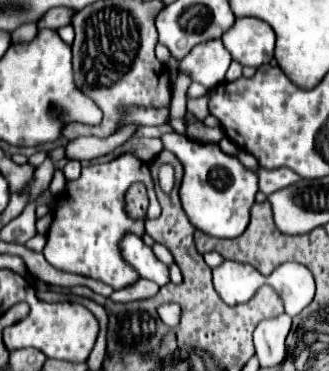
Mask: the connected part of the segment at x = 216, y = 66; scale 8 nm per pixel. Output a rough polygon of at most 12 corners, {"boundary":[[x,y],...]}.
{"boundary":[[222,40],[194,46],[178,62],[192,82],[212,90],[224,82],[230,52]]}

